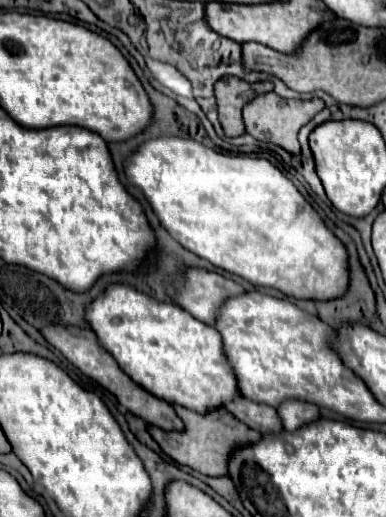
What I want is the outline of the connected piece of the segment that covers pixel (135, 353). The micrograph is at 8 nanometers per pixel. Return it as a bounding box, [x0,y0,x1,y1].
[85,284,241,414]

